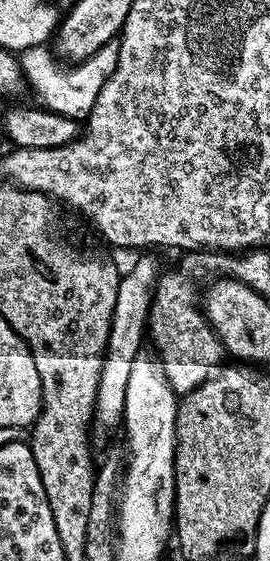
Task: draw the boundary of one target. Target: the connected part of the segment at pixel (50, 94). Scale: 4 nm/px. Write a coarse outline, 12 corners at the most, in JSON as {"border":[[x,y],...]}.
{"border":[[118,43],[65,66],[44,46],[18,59],[27,87],[80,122],[114,74]]}

